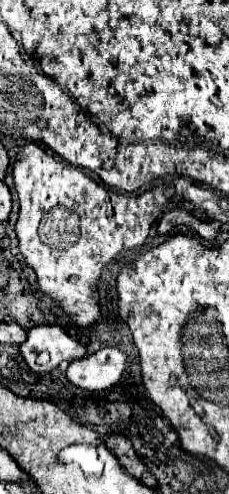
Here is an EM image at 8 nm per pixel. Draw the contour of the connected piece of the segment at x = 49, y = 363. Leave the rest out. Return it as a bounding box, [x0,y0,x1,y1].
[20,324,86,374]

